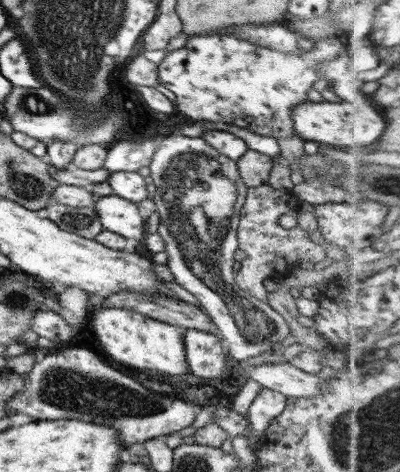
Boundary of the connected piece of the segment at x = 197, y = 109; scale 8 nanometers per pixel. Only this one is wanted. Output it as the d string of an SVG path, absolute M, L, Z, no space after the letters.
M212 33L187 37L182 48L167 52L157 65L157 82L175 95L174 110L187 114L187 118L197 122L223 122L246 128L261 136L279 138L292 132L291 109L307 101L307 91L319 79L320 64L323 61L339 58L340 49L325 40L315 41L311 50L303 54L287 54L257 46L245 39Z

